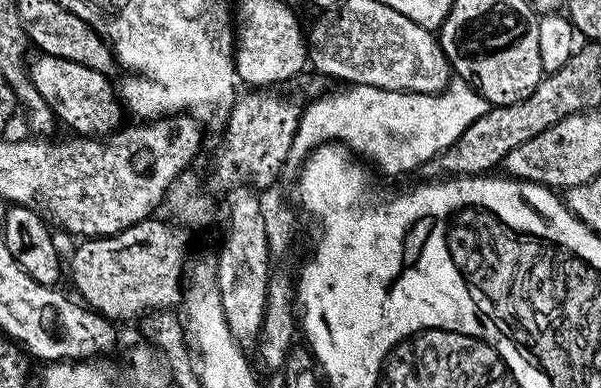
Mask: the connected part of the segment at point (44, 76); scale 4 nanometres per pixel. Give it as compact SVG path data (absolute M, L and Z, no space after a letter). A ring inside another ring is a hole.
M46 54L31 58L28 65L30 82L40 92L41 98L48 103L55 118L68 125L71 132L79 136L107 137L123 126L124 107L117 97L109 76L83 64Z

